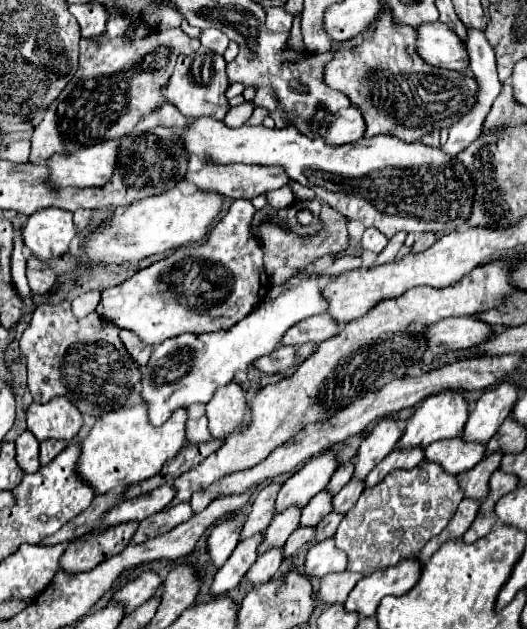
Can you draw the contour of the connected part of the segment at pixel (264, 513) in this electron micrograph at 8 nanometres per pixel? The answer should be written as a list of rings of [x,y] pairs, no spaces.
[[[272,483],[272,485],[266,485],[258,493],[258,497],[252,503],[250,513],[246,515],[246,523],[244,523],[242,531],[240,531],[240,541],[266,531],[266,527],[270,525],[270,521],[274,517],[274,501],[276,501],[278,489],[280,489],[280,485]]]

